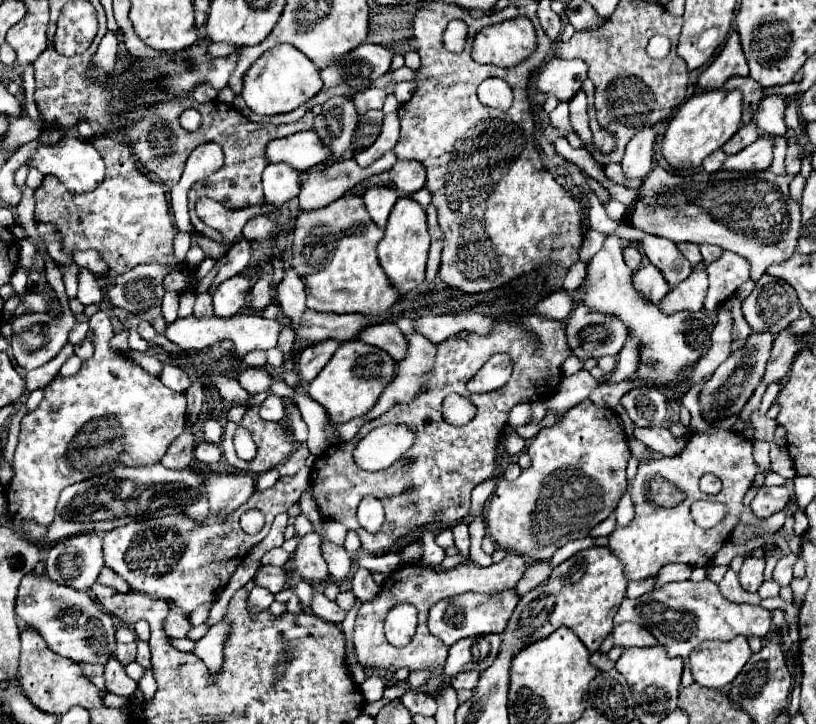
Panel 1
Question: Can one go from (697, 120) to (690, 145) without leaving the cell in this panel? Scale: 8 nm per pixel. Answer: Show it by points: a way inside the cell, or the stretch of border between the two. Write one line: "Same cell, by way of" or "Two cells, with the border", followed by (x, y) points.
Same cell, by way of (699, 134)

